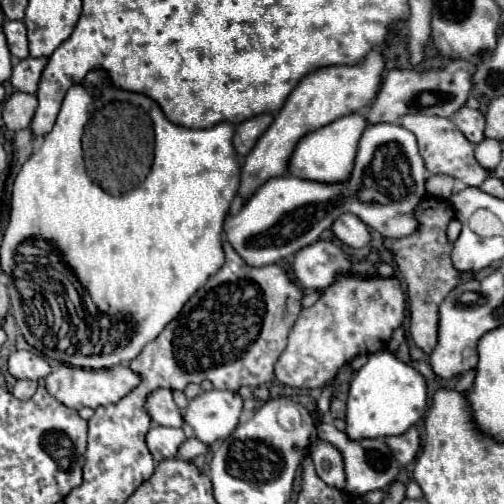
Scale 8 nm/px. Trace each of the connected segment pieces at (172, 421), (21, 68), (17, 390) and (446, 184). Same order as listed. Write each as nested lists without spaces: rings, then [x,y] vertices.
[[[158,388],[154,392],[150,392],[146,396],[144,408],[148,410],[152,422],[162,424],[162,426],[174,426],[174,428],[182,428],[184,420],[182,420],[182,412],[178,410],[178,406],[172,400],[172,392],[166,388]]]
[[[28,56],[28,58],[20,60],[18,66],[14,66],[14,70],[12,70],[12,86],[14,86],[14,90],[36,94],[40,74],[42,74],[44,66],[46,66],[46,58],[30,58]]]
[[[16,380],[14,388],[12,388],[12,394],[18,398],[18,400],[28,400],[34,396],[38,384],[32,382],[32,380]]]
[[[434,174],[426,180],[426,192],[438,198],[448,200],[452,194],[452,186],[454,186],[454,178],[446,176],[446,174]]]

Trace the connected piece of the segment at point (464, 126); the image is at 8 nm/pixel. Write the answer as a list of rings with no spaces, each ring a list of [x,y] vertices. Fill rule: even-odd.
[[[462,106],[462,110],[458,110],[458,114],[450,116],[450,120],[454,120],[454,124],[458,126],[458,130],[472,144],[478,144],[478,142],[484,140],[484,114],[480,110]]]

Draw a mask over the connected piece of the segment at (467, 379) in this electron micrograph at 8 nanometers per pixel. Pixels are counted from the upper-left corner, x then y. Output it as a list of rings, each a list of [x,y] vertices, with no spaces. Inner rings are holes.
[[[468,370],[468,372],[464,372],[464,374],[460,376],[458,384],[456,384],[456,390],[458,390],[458,392],[466,392],[466,390],[470,390],[472,384],[474,384],[474,378],[476,378],[476,370]]]

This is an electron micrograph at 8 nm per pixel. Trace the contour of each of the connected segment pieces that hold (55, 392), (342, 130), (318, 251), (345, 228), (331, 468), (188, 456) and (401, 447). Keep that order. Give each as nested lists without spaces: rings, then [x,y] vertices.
[[[47,358],[52,371],[46,376],[46,390],[64,406],[80,410],[84,406],[98,408],[116,404],[122,396],[126,396],[130,390],[134,390],[140,384],[140,376],[134,374],[126,366],[114,366],[108,370],[84,370],[76,366],[68,366],[60,361]]]
[[[348,114],[320,130],[306,134],[294,150],[294,156],[290,160],[290,174],[314,182],[346,182],[346,178],[350,178],[350,170],[354,168],[356,148],[364,128],[366,120],[360,114]]]
[[[318,240],[294,256],[294,274],[304,288],[324,290],[338,274],[348,274],[352,264],[330,240]]]
[[[350,212],[340,214],[334,220],[332,232],[334,232],[334,236],[342,244],[346,244],[350,248],[362,248],[362,246],[366,246],[370,242],[370,230],[368,230],[368,226],[358,216],[354,216]]]
[[[316,442],[310,448],[314,466],[316,466],[316,474],[330,486],[334,488],[344,488],[346,484],[346,476],[344,476],[343,458],[338,448],[326,442]]]
[[[188,438],[188,440],[184,440],[184,444],[178,448],[176,458],[182,458],[182,460],[194,460],[196,456],[206,454],[206,450],[208,450],[206,444],[202,444],[202,442],[196,440],[196,438]]]
[[[410,428],[408,432],[400,434],[400,436],[390,436],[386,438],[386,444],[390,446],[394,458],[400,464],[408,464],[414,460],[414,456],[418,454],[420,448],[420,434],[416,428]]]

